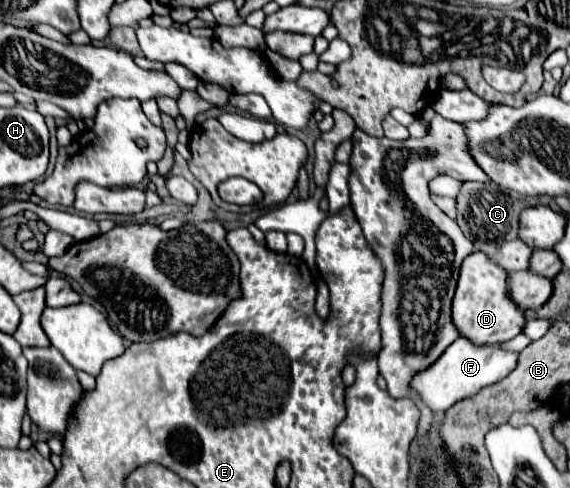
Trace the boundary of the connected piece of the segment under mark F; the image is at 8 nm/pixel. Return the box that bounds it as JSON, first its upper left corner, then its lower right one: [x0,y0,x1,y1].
[410,336,518,416]

